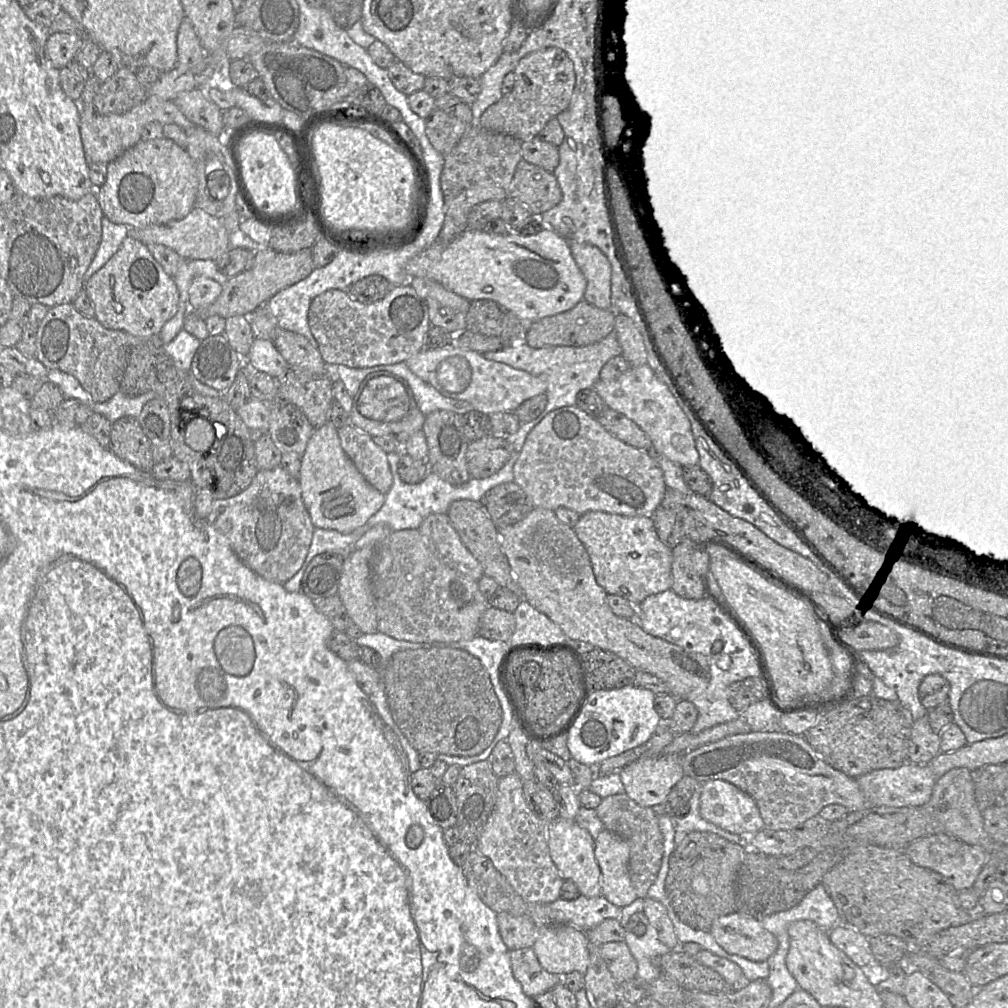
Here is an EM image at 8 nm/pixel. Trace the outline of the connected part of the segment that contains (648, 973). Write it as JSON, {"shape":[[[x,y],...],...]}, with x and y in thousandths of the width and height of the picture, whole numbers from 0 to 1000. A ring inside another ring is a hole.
{"shape":[[[638,905],[626,908],[619,920],[619,928],[620,936],[632,955],[632,969],[646,976],[658,966],[655,950],[666,944],[666,941],[654,933],[651,923]],[[635,916],[640,918],[641,925],[638,929],[631,929],[626,923]]]}

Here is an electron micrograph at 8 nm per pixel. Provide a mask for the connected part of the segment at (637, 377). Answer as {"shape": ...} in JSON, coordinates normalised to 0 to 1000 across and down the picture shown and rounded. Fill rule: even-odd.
{"shape":[[[644,362],[625,363],[611,377],[593,377],[588,386],[602,405],[618,411],[641,430],[647,439],[647,448],[651,452],[658,452],[677,463],[692,462],[693,449],[685,418],[671,395]]]}

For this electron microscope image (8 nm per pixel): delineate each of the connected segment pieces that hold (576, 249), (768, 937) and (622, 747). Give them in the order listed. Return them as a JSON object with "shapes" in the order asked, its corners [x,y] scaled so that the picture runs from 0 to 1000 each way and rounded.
{"shapes":[[[[564,240],[565,249],[581,277],[578,298],[595,306],[607,307],[606,263],[590,244],[578,240]]],[[[727,905],[711,911],[703,924],[721,945],[758,954],[772,940],[771,931],[746,909]]],[[[629,679],[586,687],[576,709],[563,729],[567,752],[592,761],[605,751],[640,738],[659,717],[649,702],[650,690],[648,686]]]]}

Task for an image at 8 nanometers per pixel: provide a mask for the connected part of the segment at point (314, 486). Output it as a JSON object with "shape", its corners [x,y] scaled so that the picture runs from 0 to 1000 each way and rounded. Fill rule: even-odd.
{"shape":[[[327,419],[312,426],[299,451],[296,478],[300,496],[313,524],[348,529],[361,521],[382,498],[382,490],[369,482],[338,443],[335,426]]]}

